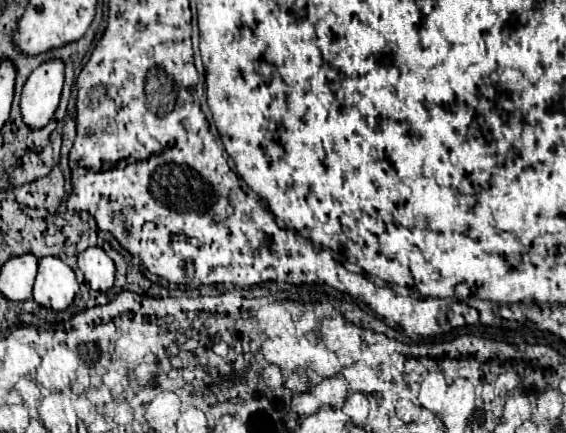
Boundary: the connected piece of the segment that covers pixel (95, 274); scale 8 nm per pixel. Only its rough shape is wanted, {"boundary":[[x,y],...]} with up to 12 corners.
{"boundary":[[100,247],[78,255],[78,267],[94,291],[114,285],[114,263]]}

